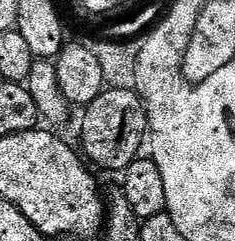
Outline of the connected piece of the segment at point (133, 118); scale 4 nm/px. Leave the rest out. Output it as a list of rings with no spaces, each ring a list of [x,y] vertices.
[[[116,87],[106,88],[97,99],[84,108],[82,113],[84,115],[81,121],[81,145],[79,144],[79,147],[86,160],[97,169],[99,167],[105,171],[116,171],[116,173],[125,171],[140,156],[139,149],[142,143],[144,146],[147,135],[145,128],[146,108],[143,106],[138,92]]]

